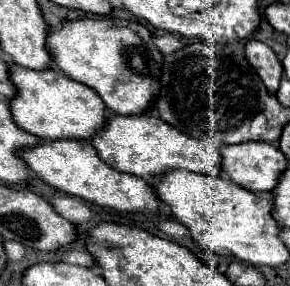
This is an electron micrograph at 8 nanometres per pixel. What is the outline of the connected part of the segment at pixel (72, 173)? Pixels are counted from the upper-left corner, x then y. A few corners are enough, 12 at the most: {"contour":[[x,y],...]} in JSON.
{"contour":[[89,139],[17,153],[61,193],[117,211],[157,211],[153,187],[97,157]]}

